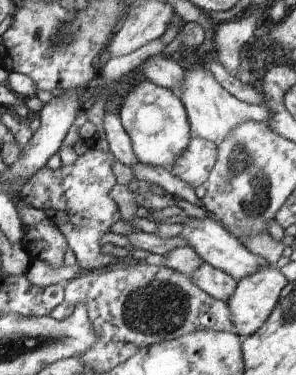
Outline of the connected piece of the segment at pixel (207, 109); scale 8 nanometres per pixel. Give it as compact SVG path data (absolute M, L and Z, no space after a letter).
M209 64L193 65L185 70L186 75L179 94L186 104L193 137L203 137L219 144L229 133L233 133L242 122L258 119L269 120L271 110L263 105L250 105L232 95L209 68Z

